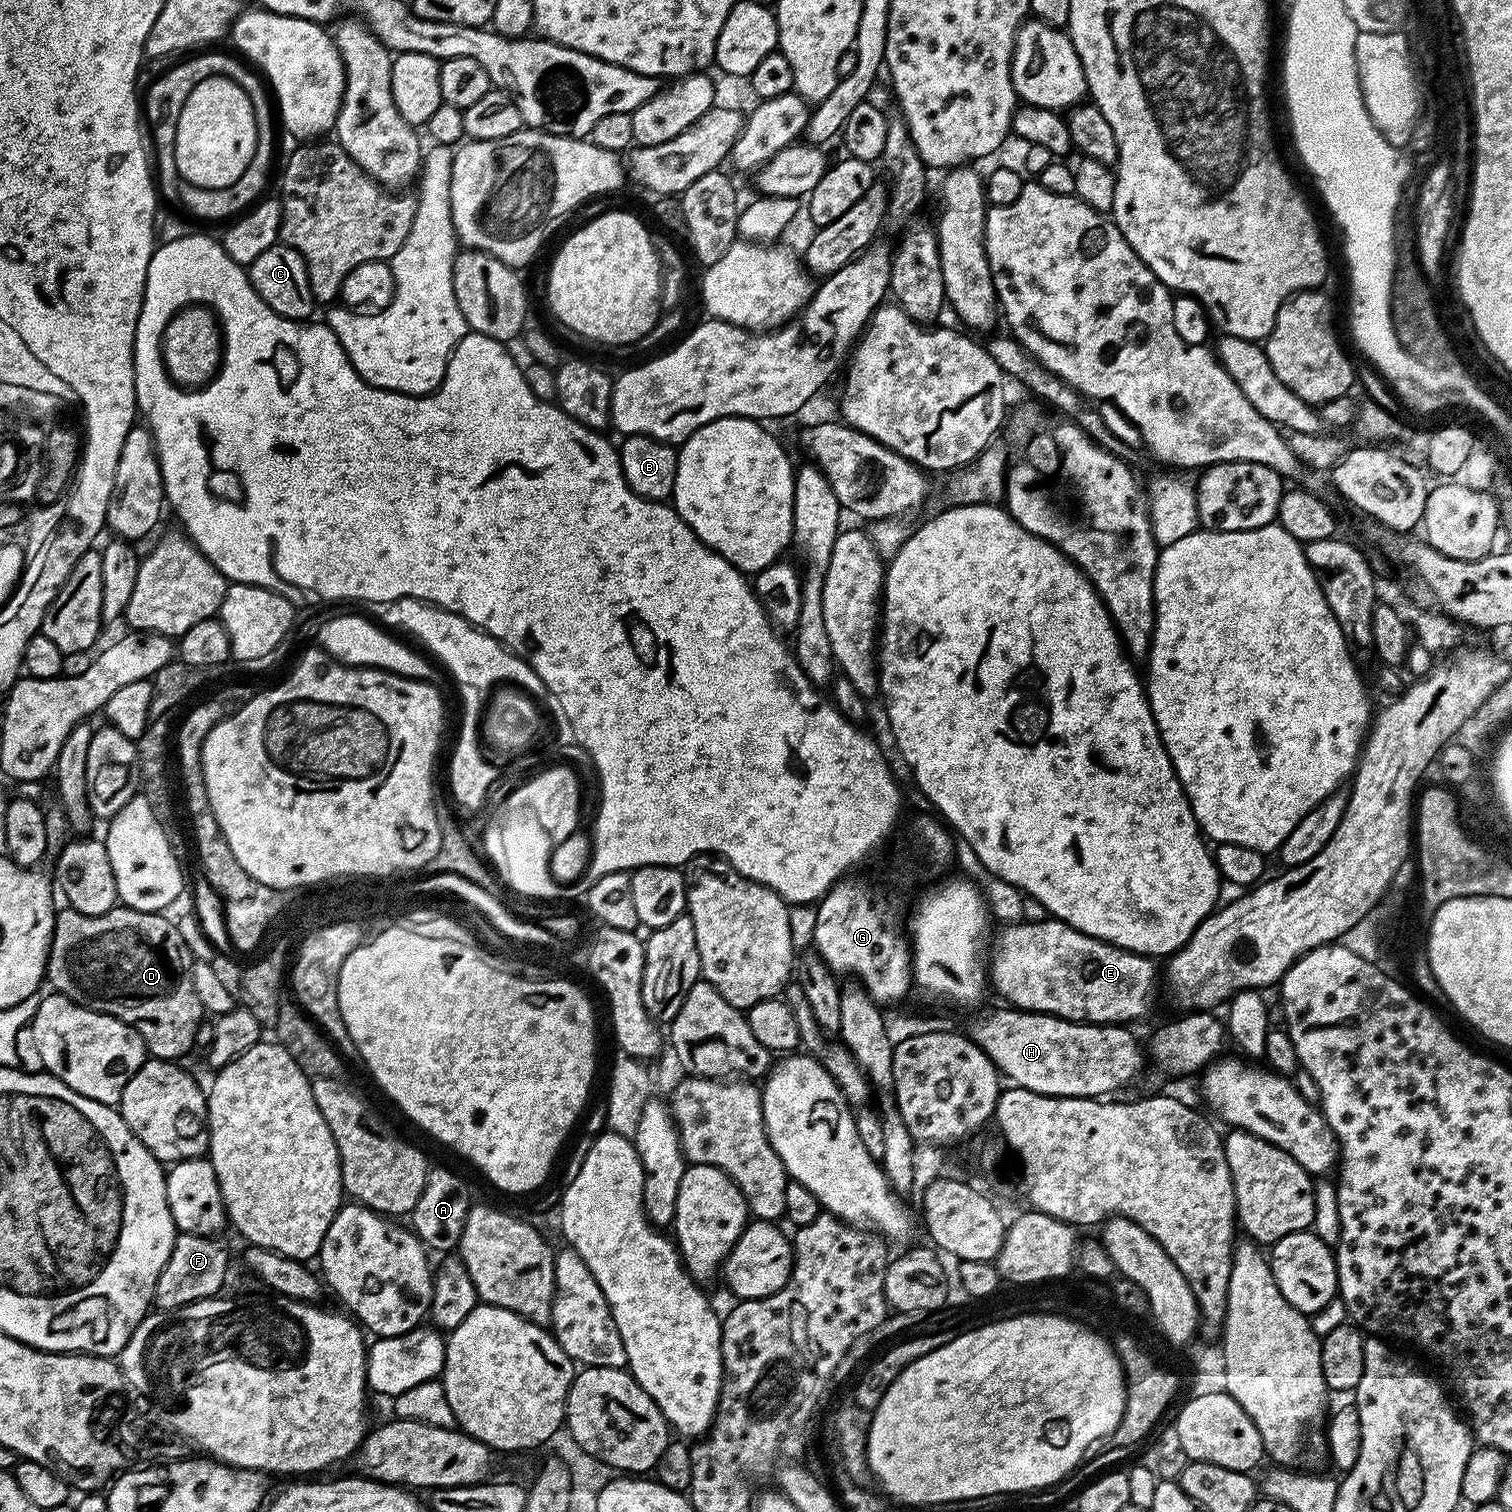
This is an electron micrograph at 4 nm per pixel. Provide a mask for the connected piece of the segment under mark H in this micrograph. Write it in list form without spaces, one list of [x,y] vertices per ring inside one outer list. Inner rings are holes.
[[[1011,1006],[992,1008],[972,1024],[970,1038],[1013,1085],[1043,1096],[1108,1098],[1146,1068],[1146,1052],[1131,1027],[1081,1024],[1048,1012],[1026,1012]]]

